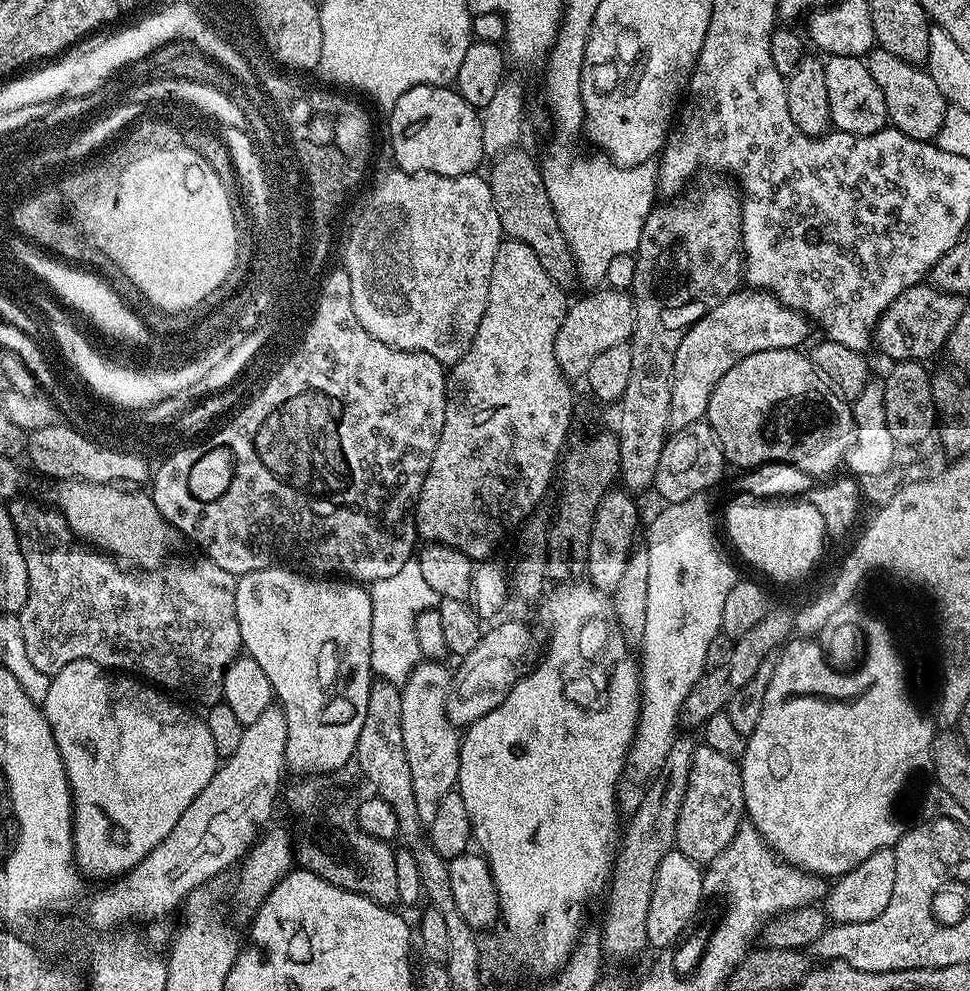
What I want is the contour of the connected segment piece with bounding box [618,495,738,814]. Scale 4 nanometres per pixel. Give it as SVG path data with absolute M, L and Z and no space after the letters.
M707 495L695 496L686 498L686 502L661 507L661 512L653 518L648 528L646 547L650 554L650 582L646 582L646 634L638 645L639 651L644 651L640 667L640 717L636 723L636 739L628 751L627 782L621 783L618 789L619 807L628 814L636 811L642 795L641 789L636 789L632 784L647 785L658 770L662 770L666 754L670 754L670 746L678 735L676 727L682 724L684 703L698 678L706 671L708 651L716 635L719 637L722 632L722 610L726 607L726 598L738 579L731 562L716 545L716 532L712 529L712 504L708 499Z

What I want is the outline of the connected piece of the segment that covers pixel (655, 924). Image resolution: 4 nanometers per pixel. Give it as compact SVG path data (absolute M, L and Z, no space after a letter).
M679 850L670 851L666 854L666 858L662 858L662 866L658 866L654 894L650 898L650 910L646 918L646 934L653 949L656 947L656 950L663 950L673 947L685 935L684 927L697 919L704 904L703 881L701 865L686 858L686 854L682 854Z

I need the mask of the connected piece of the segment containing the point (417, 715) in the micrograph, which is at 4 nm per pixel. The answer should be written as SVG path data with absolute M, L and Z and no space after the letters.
M422 660L416 665L407 681L401 687L402 698L402 738L406 749L406 762L410 762L410 782L414 782L414 802L418 806L418 818L424 825L434 822L442 798L457 787L458 766L460 765L460 734L457 727L449 722L447 716L448 694L451 692L452 672L441 661Z

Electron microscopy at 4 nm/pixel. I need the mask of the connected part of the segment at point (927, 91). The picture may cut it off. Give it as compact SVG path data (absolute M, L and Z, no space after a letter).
M879 46L868 53L866 63L870 78L874 78L874 82L878 82L878 90L882 90L891 127L915 140L935 141L950 105L942 90L934 86L932 75L923 67L906 62Z

